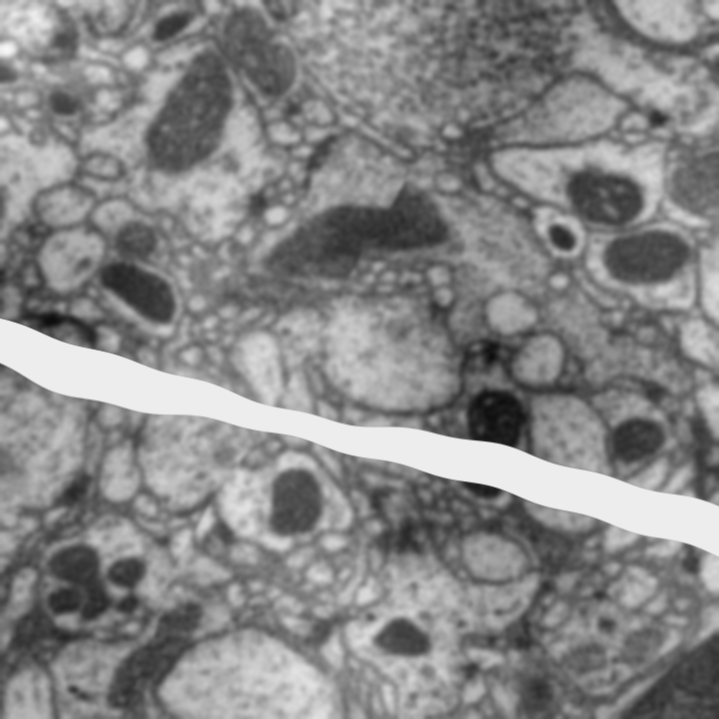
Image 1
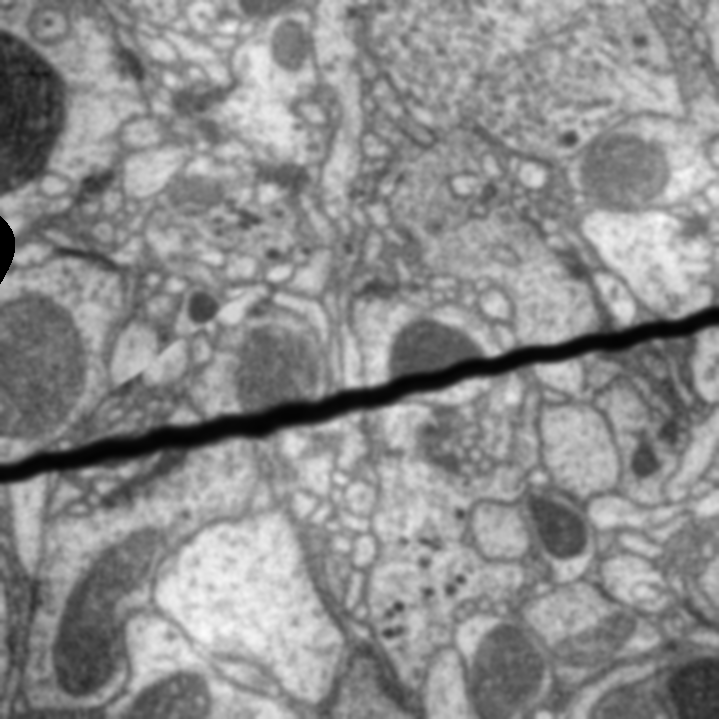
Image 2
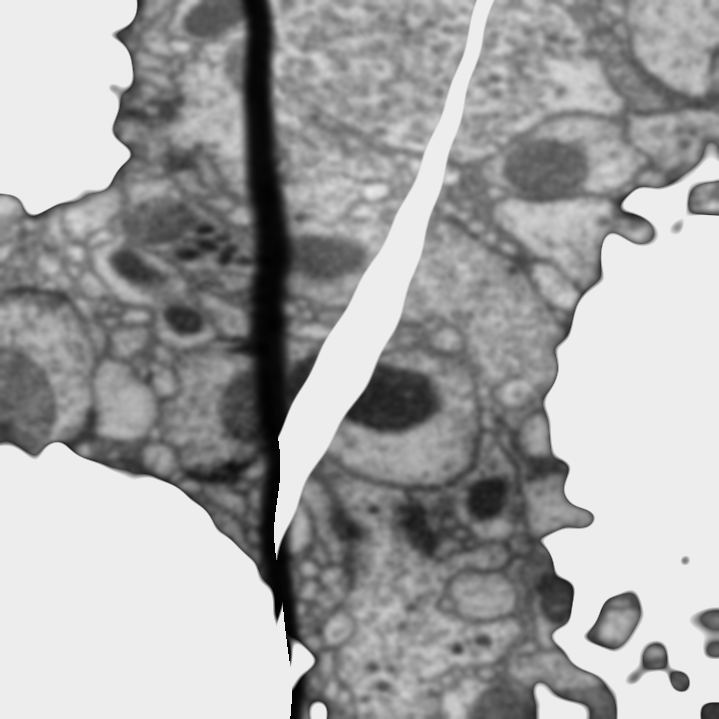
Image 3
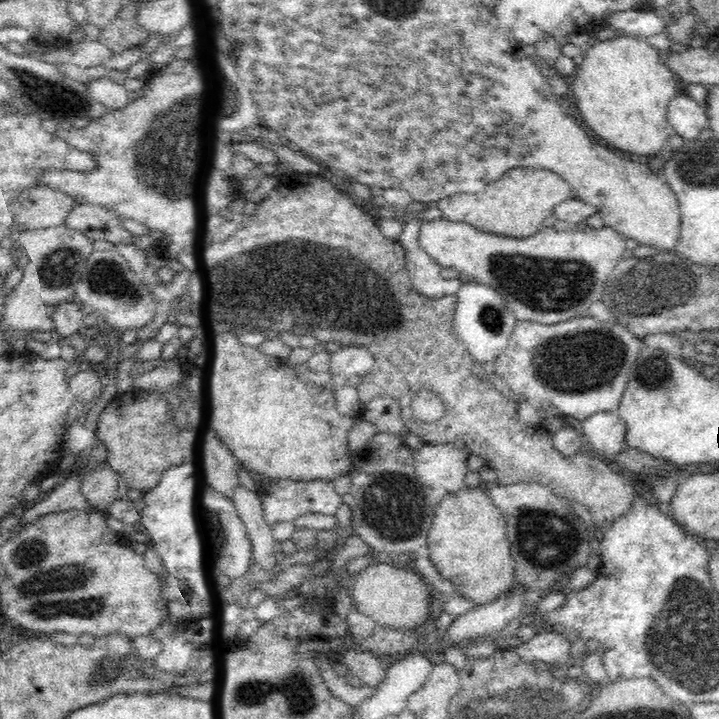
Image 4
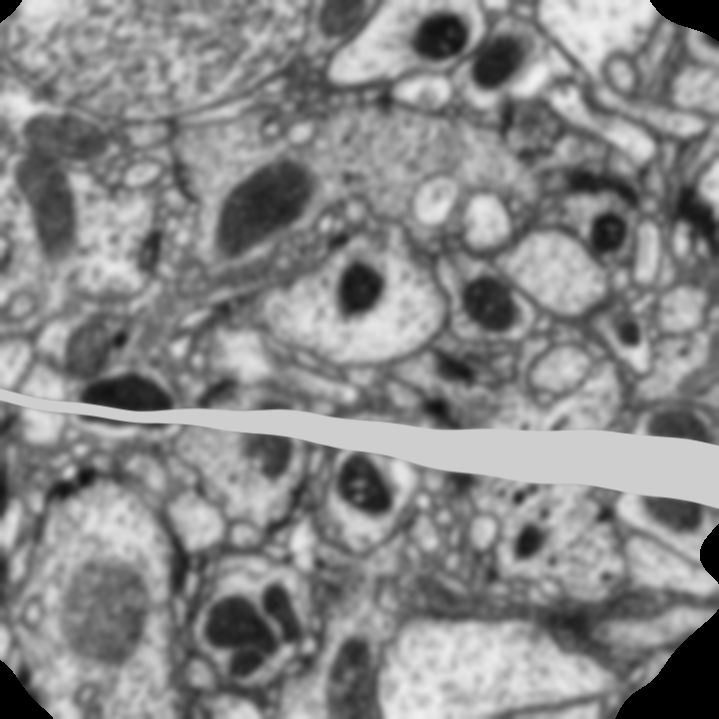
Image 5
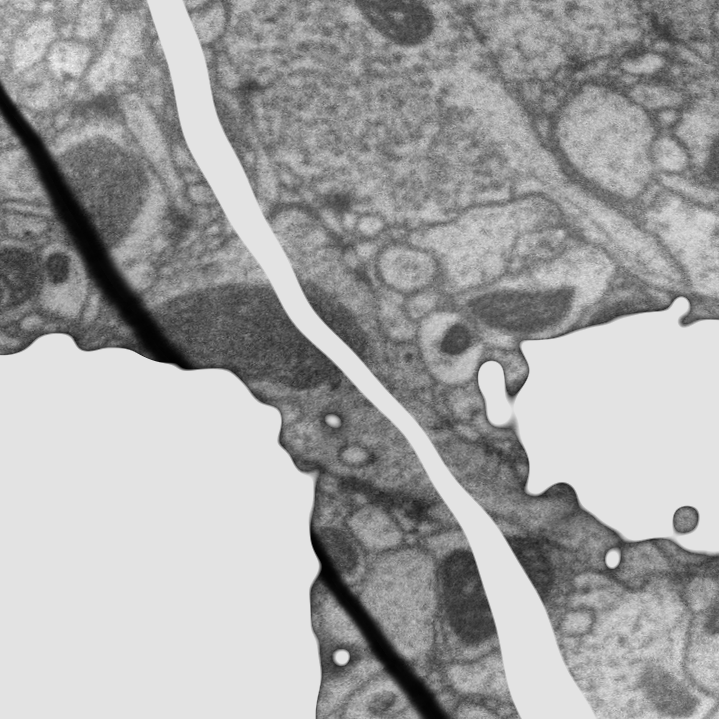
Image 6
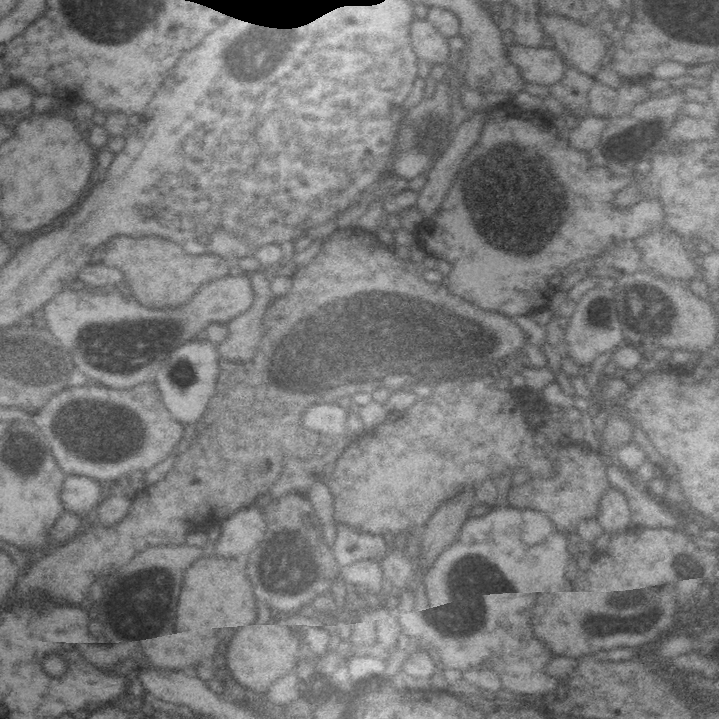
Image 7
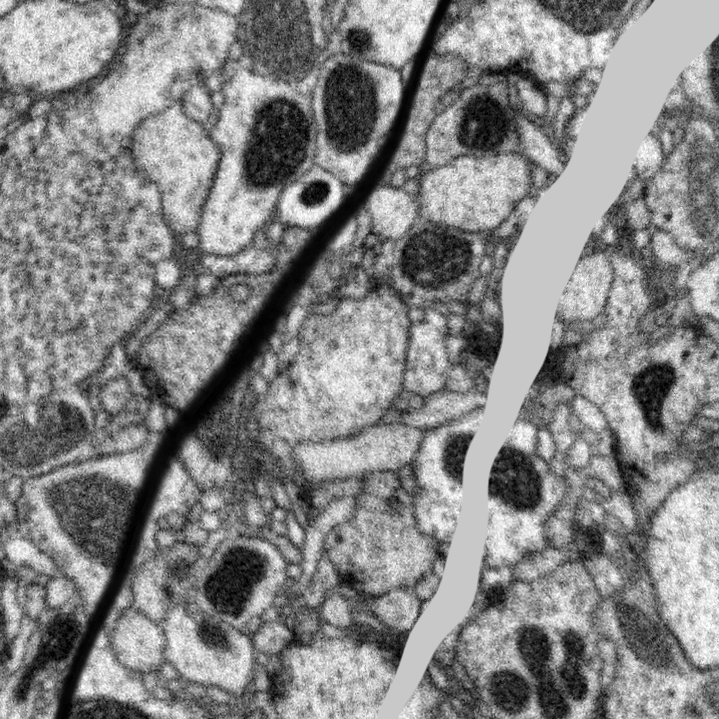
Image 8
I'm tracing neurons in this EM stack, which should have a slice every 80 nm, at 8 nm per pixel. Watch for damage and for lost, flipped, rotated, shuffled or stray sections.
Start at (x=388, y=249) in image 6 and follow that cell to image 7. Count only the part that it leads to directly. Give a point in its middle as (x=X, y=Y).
(x=115, y=341)

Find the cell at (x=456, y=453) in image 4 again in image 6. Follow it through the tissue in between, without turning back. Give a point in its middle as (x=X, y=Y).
(x=370, y=526)

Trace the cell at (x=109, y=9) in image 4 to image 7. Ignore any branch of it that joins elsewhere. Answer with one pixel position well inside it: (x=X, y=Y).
(x=581, y=46)

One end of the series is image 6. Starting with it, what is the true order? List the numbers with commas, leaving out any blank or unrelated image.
6, 7, 4, 8, 1, 5, 3, 2

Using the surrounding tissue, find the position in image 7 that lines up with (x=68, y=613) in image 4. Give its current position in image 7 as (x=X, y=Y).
(x=616, y=629)

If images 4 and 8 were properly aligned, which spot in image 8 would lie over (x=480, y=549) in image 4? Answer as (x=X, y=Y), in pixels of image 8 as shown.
(x=487, y=186)

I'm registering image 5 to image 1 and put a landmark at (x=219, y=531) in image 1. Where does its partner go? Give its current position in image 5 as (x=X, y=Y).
(x=328, y=557)

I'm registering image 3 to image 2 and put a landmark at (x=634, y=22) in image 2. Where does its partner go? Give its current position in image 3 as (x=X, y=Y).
(x=542, y=18)

